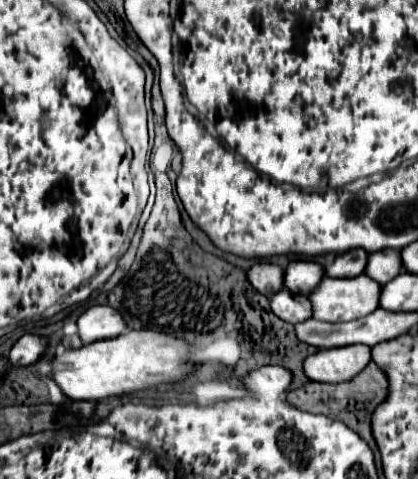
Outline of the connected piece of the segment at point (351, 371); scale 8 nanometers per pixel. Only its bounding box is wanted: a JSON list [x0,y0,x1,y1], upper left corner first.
[303,345,371,383]

